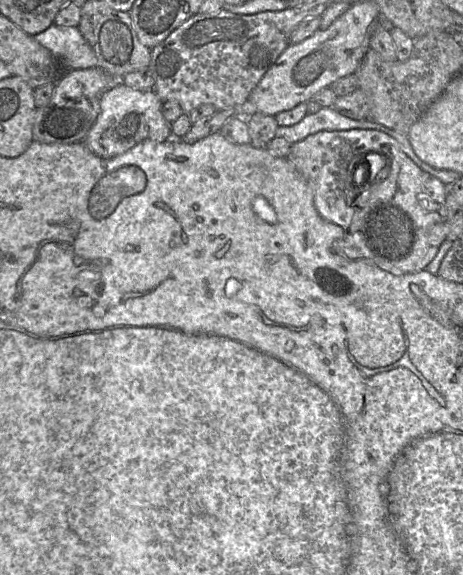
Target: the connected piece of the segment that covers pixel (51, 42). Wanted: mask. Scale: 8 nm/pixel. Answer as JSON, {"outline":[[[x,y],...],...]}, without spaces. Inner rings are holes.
{"outline":[[[52,24],[45,31],[33,36],[46,47],[58,62],[63,71],[85,69],[98,66],[95,52],[86,42],[77,27],[66,27]]]}

